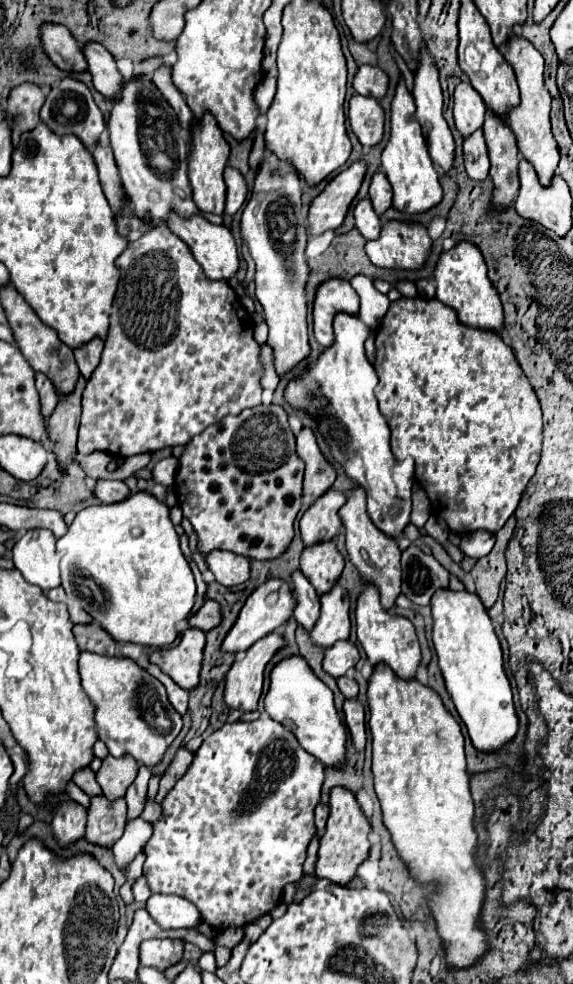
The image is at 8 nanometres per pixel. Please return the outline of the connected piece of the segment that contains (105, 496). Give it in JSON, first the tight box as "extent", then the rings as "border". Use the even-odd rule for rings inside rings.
{"extent":[95,480,131,504],"border":[[[99,480],[95,484],[95,496],[103,502],[103,504],[115,504],[119,500],[127,500],[127,496],[131,496],[131,490],[125,486],[125,482],[107,482],[107,480]]]}

